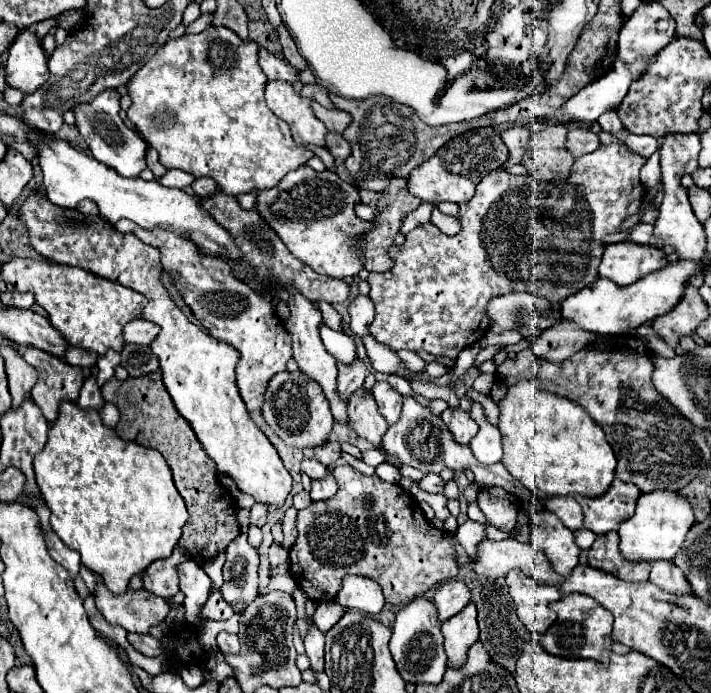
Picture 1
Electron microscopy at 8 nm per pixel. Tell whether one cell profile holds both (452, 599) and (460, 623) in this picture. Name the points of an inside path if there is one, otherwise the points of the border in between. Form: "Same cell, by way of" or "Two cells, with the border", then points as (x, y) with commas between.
Two cells, with the border (442, 623), (472, 603)

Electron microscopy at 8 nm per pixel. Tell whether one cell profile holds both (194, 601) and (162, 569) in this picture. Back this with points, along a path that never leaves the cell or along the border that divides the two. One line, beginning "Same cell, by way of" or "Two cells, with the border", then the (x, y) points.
Two cells, with the border (180, 591), (178, 565), (181, 565), (183, 562), (187, 562), (187, 560), (190, 560), (191, 558)

